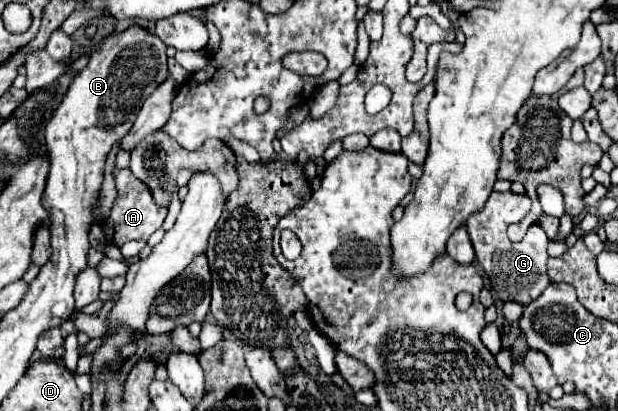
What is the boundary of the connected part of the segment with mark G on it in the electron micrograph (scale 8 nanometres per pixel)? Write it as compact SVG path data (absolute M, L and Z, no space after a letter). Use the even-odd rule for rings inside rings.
M493 191L491 197L487 199L487 205L479 211L479 213L473 213L469 219L467 219L467 231L469 231L469 237L471 237L471 243L475 247L475 255L477 255L477 261L481 263L481 267L485 269L485 273L489 275L489 281L491 281L491 287L493 291L501 297L501 301L517 301L521 305L529 305L533 299L537 299L545 287L551 283L547 279L547 235L545 231L539 227L539 225L531 225L531 229L527 231L527 235L519 241L519 243L511 243L509 237L507 237L507 227L511 223L517 223L521 221L531 209L531 199L527 195L517 195L513 191L507 191L507 193L497 193Z

